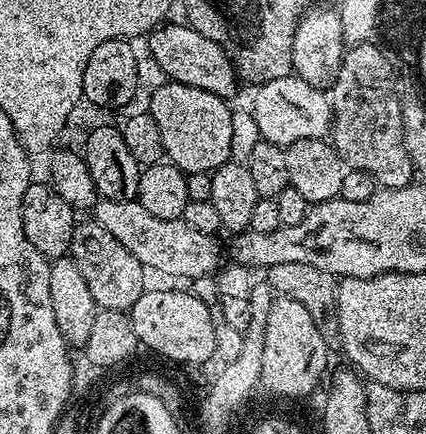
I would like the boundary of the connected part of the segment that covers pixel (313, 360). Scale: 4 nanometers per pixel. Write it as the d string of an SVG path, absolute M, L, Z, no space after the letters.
M274 297L271 301L271 308L268 317L263 325L263 363L262 363L262 386L274 395L283 395L286 399L302 399L310 395L318 387L318 382L327 374L326 351L328 344L316 329L316 321L300 301L292 301L281 297Z

